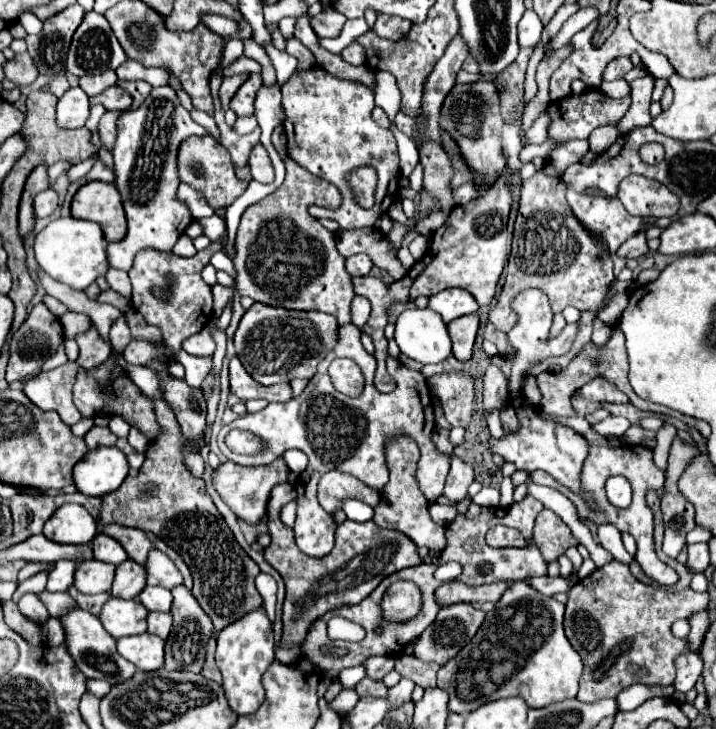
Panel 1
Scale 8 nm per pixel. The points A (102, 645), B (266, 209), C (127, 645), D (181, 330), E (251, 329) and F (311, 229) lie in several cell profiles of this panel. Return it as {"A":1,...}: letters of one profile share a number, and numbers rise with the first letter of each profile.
{"A":1,"B":2,"C":3,"D":4,"E":5,"F":2}

